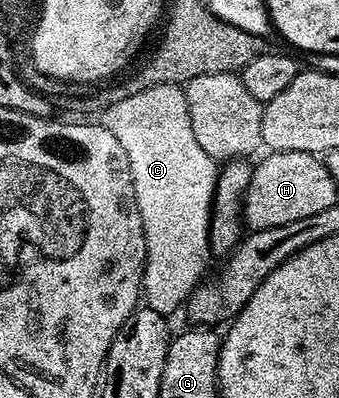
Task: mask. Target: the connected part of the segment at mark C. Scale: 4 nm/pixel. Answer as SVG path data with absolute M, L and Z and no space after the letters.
M152 85L127 95L103 112L103 124L123 147L133 180L133 198L141 216L145 236L145 268L141 271L141 291L148 308L166 315L180 310L203 279L209 248L209 213L213 210L213 191L217 186L219 165L209 157L192 131L184 88L176 85Z

